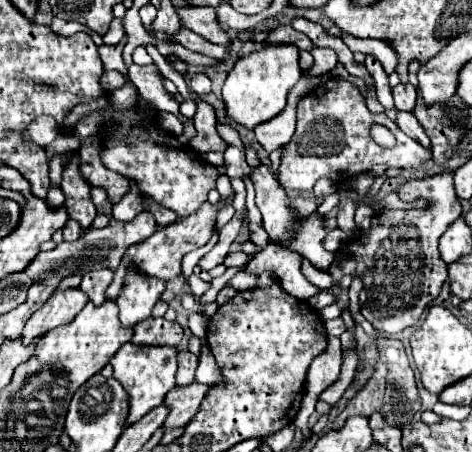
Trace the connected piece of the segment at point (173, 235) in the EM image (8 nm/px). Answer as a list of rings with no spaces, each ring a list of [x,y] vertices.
[[[229,196],[229,198],[221,198],[219,204],[209,204],[205,202],[195,214],[187,216],[187,218],[177,218],[173,224],[165,226],[163,230],[157,230],[153,232],[145,242],[137,242],[135,246],[129,246],[127,248],[127,254],[123,256],[123,262],[119,264],[119,268],[115,270],[115,278],[111,282],[111,286],[107,288],[107,298],[115,298],[123,286],[123,276],[125,276],[125,270],[129,268],[129,264],[133,262],[139,270],[143,270],[143,274],[147,276],[155,276],[155,278],[161,278],[161,280],[171,280],[175,276],[181,274],[181,258],[195,250],[195,248],[201,248],[205,246],[211,236],[213,236],[213,228],[215,228],[215,218],[219,214],[219,210],[229,204],[235,196]]]

